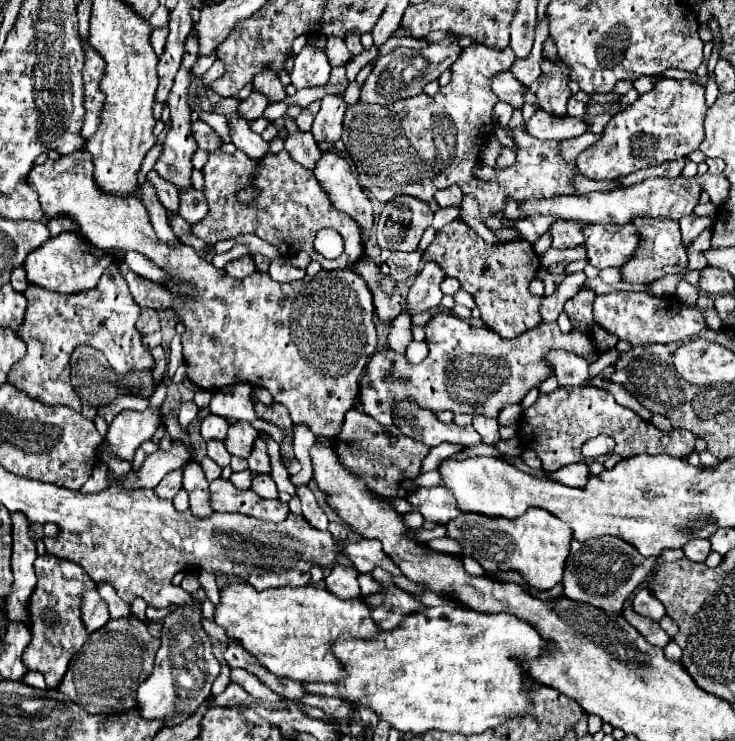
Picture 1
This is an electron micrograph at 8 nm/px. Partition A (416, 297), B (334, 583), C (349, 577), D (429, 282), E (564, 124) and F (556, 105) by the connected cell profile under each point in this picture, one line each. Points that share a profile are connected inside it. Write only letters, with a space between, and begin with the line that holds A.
A D
B C
E
F

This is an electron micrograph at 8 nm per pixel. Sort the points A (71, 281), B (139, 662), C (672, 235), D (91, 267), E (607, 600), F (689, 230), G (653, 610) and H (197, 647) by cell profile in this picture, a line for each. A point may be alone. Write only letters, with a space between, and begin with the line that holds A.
A D
B
C
E
F
G
H

